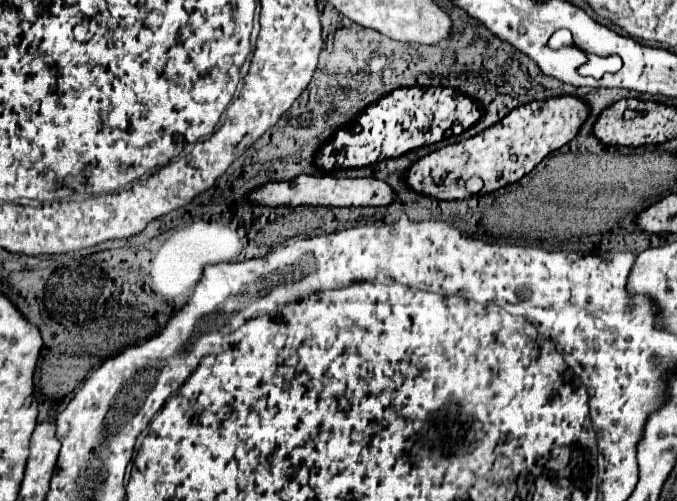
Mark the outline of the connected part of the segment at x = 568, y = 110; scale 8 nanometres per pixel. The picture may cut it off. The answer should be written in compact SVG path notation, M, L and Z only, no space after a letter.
M572 95L548 97L520 105L488 131L482 131L466 141L442 147L416 161L410 167L406 181L418 193L452 201L468 197L466 181L476 175L484 181L482 193L492 193L510 183L516 183L526 173L530 173L548 153L572 141L578 135L582 123L588 119L588 111L588 105Z

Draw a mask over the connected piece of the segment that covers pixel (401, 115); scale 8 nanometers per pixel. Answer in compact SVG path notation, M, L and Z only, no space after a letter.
M410 87L396 89L390 95L382 97L378 103L366 107L362 115L348 127L362 127L362 133L354 133L352 129L340 129L328 145L324 145L316 153L316 165L320 171L332 169L348 169L348 167L366 167L378 161L400 157L416 147L438 143L446 131L460 135L482 117L480 105L452 87Z

